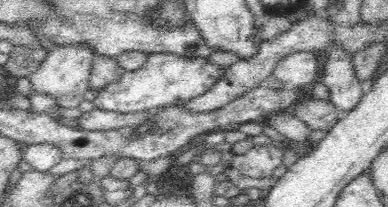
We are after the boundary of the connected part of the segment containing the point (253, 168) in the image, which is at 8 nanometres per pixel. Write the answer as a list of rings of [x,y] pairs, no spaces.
[[[275,143],[254,146],[245,154],[236,154],[229,168],[237,171],[240,176],[264,179],[272,176],[274,170],[283,164],[283,159],[282,147]]]

